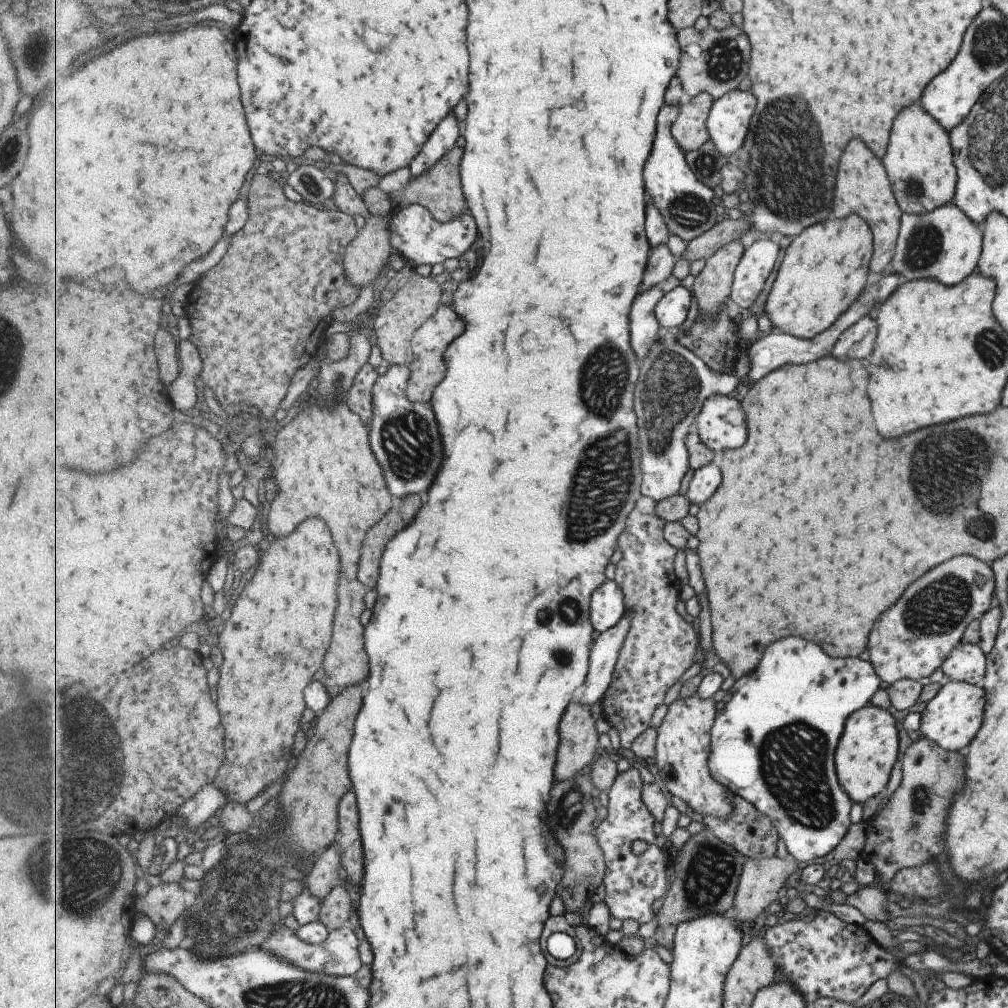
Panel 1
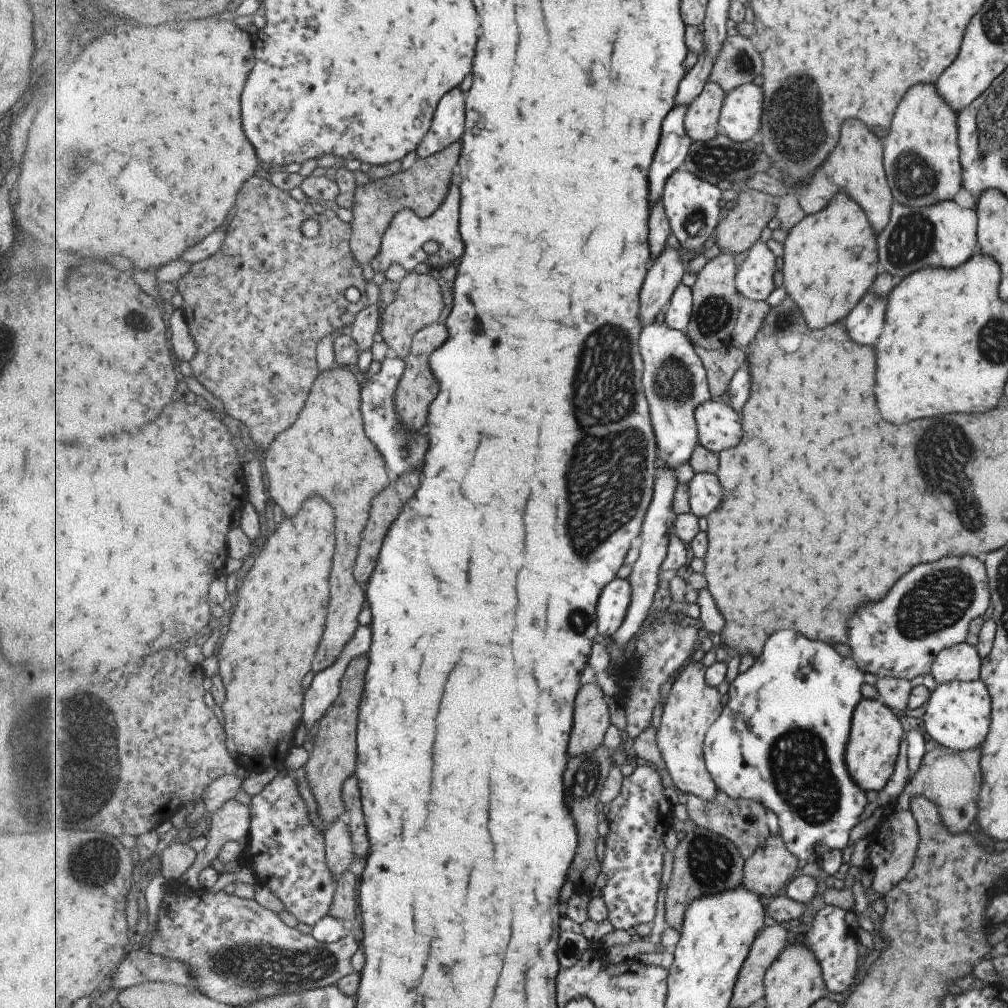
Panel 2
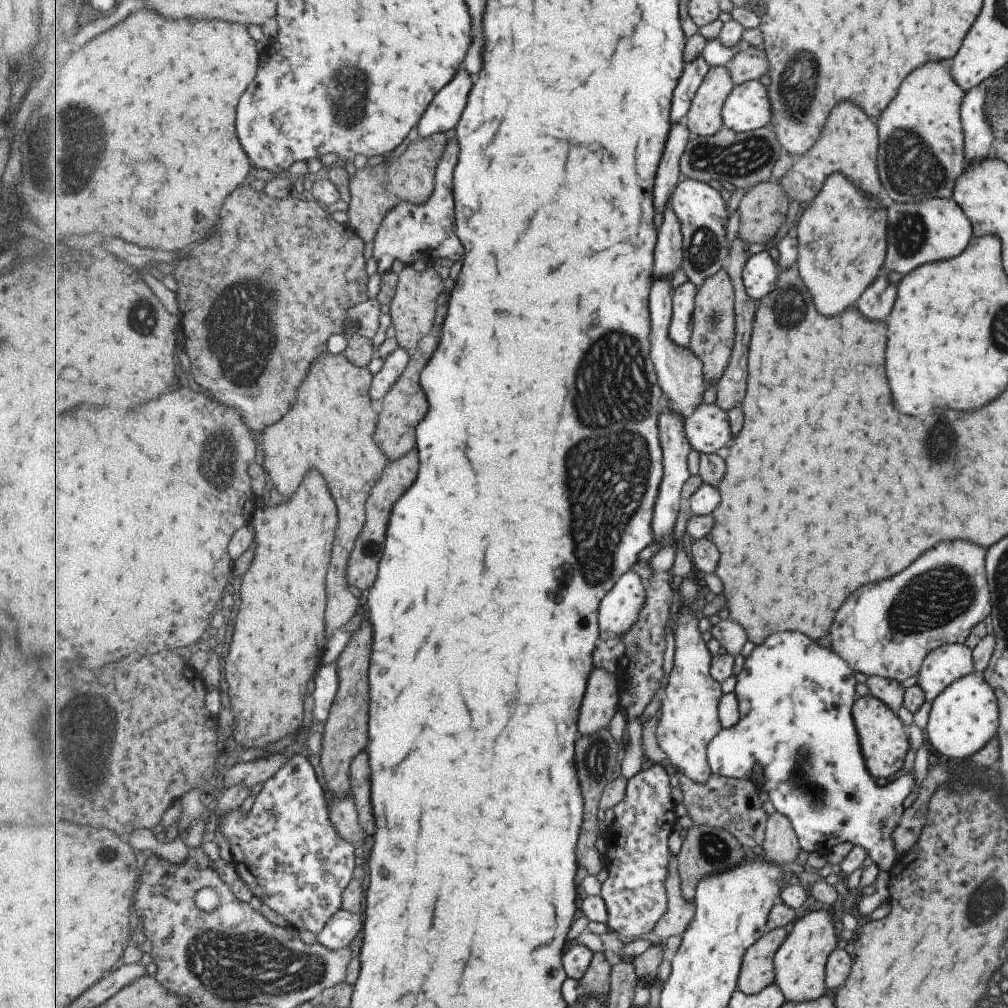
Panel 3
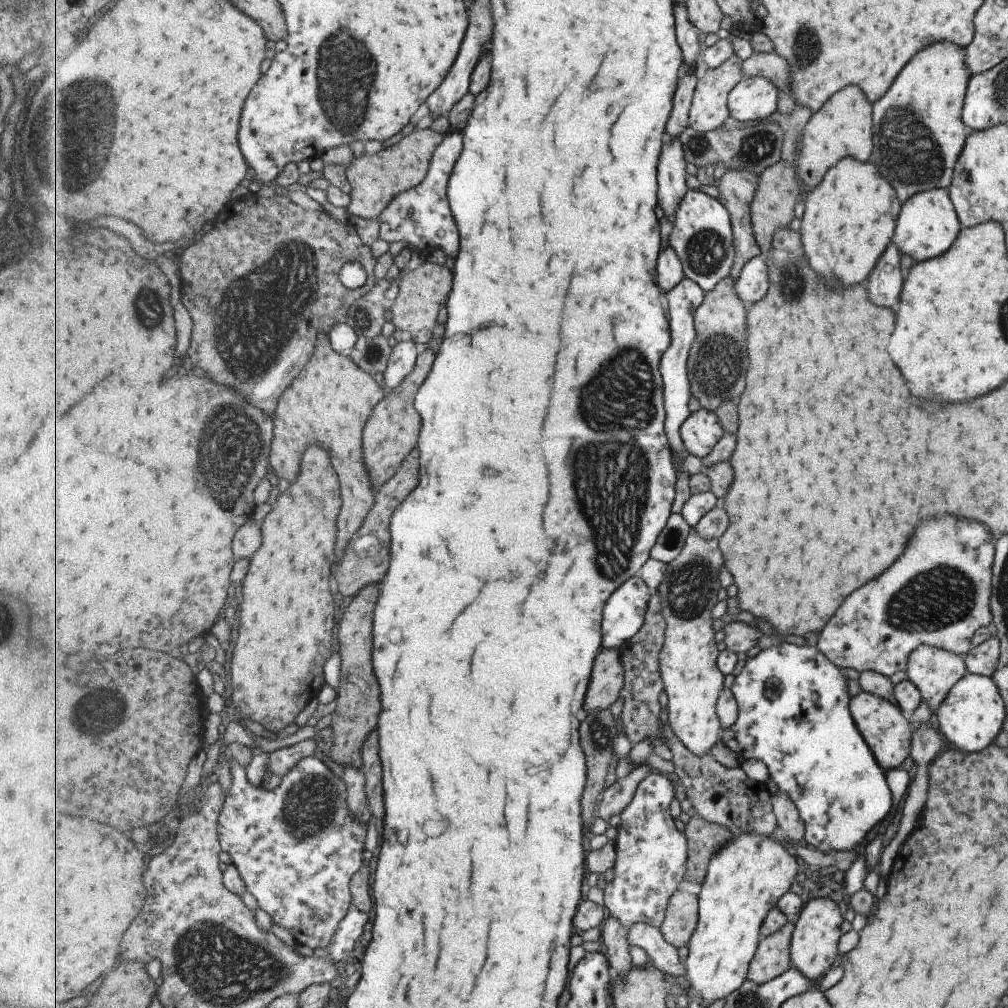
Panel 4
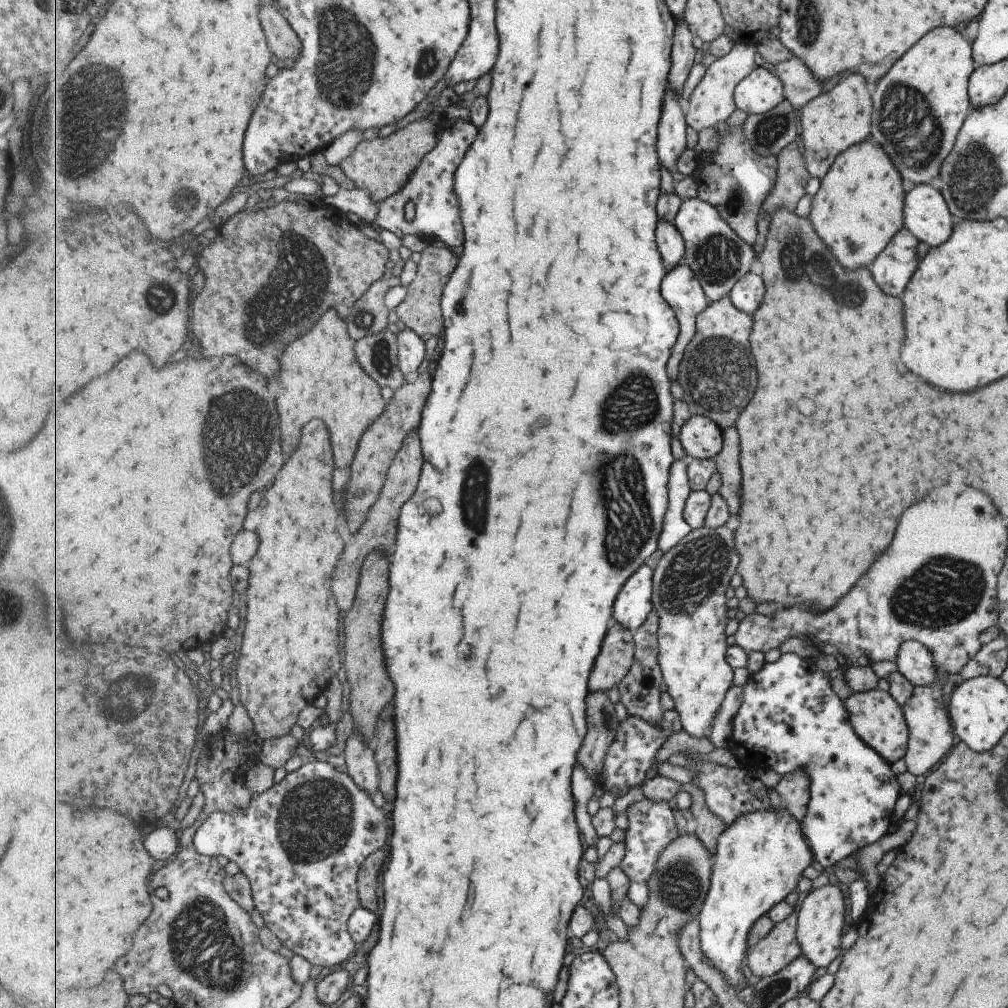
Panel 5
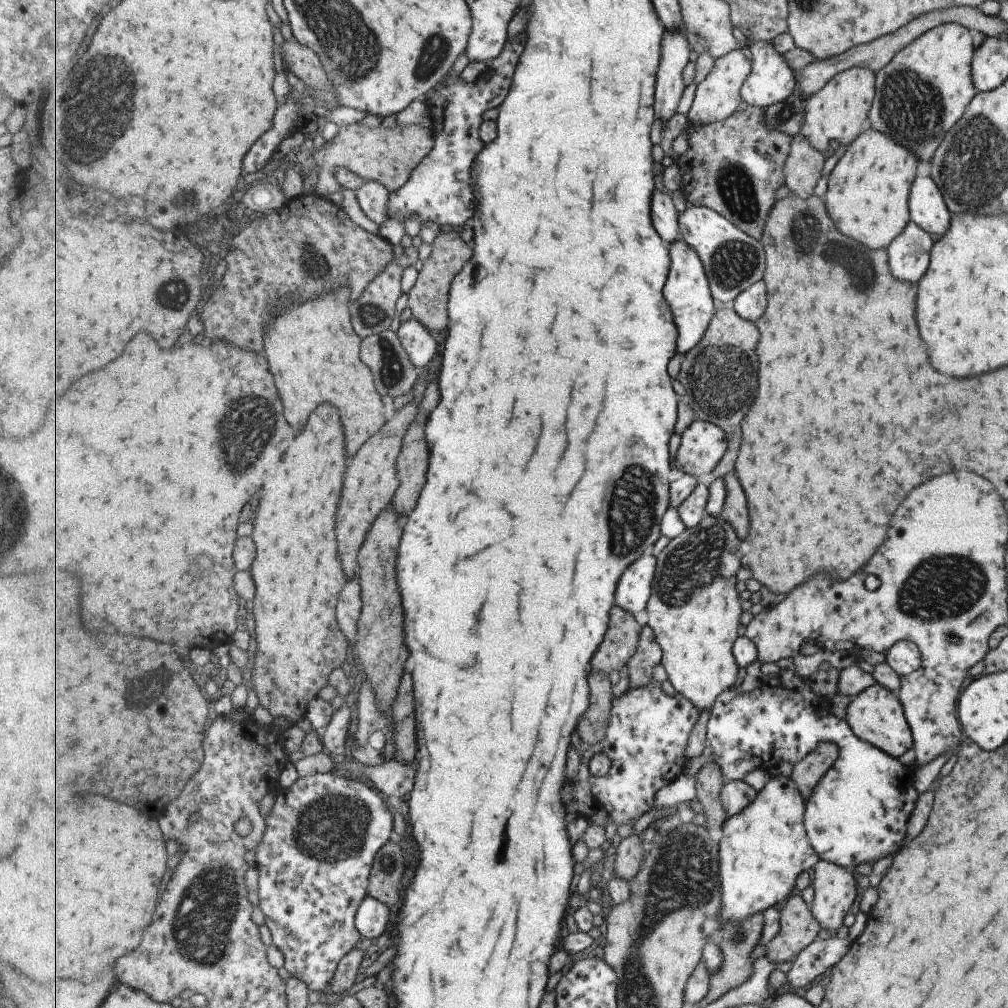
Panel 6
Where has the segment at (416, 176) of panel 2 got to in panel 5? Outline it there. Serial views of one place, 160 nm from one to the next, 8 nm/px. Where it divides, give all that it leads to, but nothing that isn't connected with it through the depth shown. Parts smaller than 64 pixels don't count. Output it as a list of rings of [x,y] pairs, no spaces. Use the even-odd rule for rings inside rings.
[[[433,117],[413,121],[388,137],[363,139],[339,165],[356,182],[357,187],[369,189],[373,200],[382,203],[408,184],[421,161],[438,145],[439,130]]]

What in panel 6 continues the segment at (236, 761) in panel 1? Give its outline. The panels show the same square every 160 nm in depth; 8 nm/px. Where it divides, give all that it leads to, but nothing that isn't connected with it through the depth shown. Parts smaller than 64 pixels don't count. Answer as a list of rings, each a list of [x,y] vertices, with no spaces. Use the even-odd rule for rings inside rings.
[[[325,404],[321,406],[321,410],[317,414],[313,414],[313,418],[309,420],[305,430],[297,430],[297,438],[293,442],[293,446],[289,446],[289,450],[285,450],[281,464],[269,472],[269,482],[251,498],[259,502],[259,510],[257,510],[257,522],[255,522],[255,542],[257,542],[257,560],[253,564],[253,578],[257,584],[257,598],[255,598],[255,616],[257,616],[257,634],[259,634],[259,654],[255,654],[254,665],[251,670],[250,683],[254,686],[257,696],[259,696],[259,705],[267,710],[274,718],[281,718],[281,722],[277,722],[277,726],[285,726],[285,722],[301,722],[301,718],[309,710],[309,702],[316,699],[321,692],[321,688],[325,688],[329,684],[329,676],[331,672],[347,664],[347,652],[351,651],[351,642],[347,640],[347,635],[341,632],[339,628],[339,620],[337,620],[337,600],[339,594],[345,590],[347,578],[341,566],[341,558],[339,558],[339,550],[337,550],[337,532],[335,532],[335,518],[337,518],[337,510],[339,510],[339,502],[341,502],[341,492],[343,492],[343,482],[345,482],[345,470],[347,470],[347,452],[345,452],[345,430],[343,430],[343,422],[341,422],[341,414],[333,404]]]

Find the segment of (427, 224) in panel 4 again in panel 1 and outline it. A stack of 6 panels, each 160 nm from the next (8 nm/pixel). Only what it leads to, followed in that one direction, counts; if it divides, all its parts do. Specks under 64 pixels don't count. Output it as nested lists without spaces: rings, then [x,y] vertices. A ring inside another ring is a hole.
[[[419,204],[407,205],[403,210],[399,209],[397,218],[392,218],[392,253],[410,263],[412,268],[419,264],[443,264],[447,260],[459,258],[463,252],[467,252],[477,240],[477,228],[475,220],[465,214],[465,218],[453,218],[453,222],[441,222],[433,216],[430,210]]]

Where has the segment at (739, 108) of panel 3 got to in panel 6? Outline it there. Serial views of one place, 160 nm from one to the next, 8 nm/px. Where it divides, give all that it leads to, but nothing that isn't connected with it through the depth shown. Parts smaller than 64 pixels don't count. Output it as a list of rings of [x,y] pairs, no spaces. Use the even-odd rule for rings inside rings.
[[[752,40],[748,47],[752,55],[751,74],[742,88],[742,98],[749,105],[766,109],[772,104],[783,102],[798,92],[797,72],[787,64],[783,53],[777,52],[766,40]]]

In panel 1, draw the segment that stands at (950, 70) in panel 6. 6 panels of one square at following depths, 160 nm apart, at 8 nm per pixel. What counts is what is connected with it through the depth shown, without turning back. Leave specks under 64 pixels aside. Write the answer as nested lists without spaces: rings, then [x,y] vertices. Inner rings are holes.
[[[919,102],[913,103],[913,106],[905,106],[905,110],[901,110],[901,114],[897,114],[897,118],[893,120],[885,154],[880,158],[880,161],[901,213],[916,215],[929,213],[930,210],[952,201],[956,183],[956,170],[952,163],[949,135],[937,120],[922,109]]]

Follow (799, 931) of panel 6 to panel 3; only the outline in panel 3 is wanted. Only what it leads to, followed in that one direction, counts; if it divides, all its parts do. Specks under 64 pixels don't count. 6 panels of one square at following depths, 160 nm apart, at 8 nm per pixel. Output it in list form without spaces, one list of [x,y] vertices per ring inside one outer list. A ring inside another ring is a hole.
[[[787,928],[769,930],[744,956],[738,990],[754,995],[776,982],[774,966],[777,951],[789,936]]]

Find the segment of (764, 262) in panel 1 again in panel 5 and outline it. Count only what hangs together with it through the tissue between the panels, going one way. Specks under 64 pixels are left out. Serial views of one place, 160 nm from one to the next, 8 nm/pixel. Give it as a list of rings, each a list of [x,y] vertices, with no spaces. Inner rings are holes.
[[[759,271],[749,273],[732,290],[732,301],[746,313],[753,314],[765,300],[765,281]]]

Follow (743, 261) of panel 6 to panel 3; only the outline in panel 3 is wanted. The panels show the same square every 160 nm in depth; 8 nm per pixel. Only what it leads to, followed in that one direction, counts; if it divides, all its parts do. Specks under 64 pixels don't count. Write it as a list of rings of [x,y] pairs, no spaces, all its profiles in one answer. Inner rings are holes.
[[[688,178],[679,183],[671,200],[677,216],[682,222],[684,236],[684,257],[682,269],[687,278],[699,288],[703,283],[725,269],[730,261],[731,244],[727,240],[727,224],[729,224],[729,212],[722,191],[709,186],[705,181]]]

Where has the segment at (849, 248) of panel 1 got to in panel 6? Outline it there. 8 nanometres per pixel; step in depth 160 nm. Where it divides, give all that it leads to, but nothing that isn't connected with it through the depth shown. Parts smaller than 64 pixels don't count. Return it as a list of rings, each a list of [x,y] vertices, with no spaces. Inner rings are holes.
[[[871,128],[861,133],[828,174],[827,189],[821,196],[835,228],[867,248],[887,246],[909,221],[908,194],[917,163],[909,149],[886,134]]]

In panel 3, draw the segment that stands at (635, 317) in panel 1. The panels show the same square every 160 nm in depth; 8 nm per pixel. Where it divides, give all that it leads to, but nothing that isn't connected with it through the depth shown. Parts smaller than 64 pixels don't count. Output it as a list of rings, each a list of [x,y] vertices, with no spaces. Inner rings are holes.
[[[672,202],[664,208],[663,222],[659,227],[659,241],[656,246],[655,279],[671,277],[682,268],[684,257],[684,236],[682,222],[677,216]]]

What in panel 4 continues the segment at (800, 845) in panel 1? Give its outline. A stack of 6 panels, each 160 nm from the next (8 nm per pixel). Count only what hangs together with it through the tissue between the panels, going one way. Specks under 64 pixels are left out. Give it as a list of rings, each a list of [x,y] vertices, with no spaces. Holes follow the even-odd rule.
[[[782,642],[780,646],[772,646],[763,649],[757,656],[747,660],[747,664],[741,674],[735,677],[732,686],[735,698],[737,699],[740,713],[737,722],[728,729],[723,730],[723,740],[727,746],[731,747],[741,759],[762,759],[769,767],[770,778],[777,784],[781,791],[785,791],[788,797],[791,797],[799,807],[800,818],[803,818],[806,824],[806,842],[810,848],[817,849],[819,852],[829,852],[829,850],[851,850],[855,848],[865,836],[867,832],[881,823],[883,818],[893,813],[891,805],[891,793],[885,781],[885,771],[877,764],[876,758],[865,744],[863,738],[856,729],[849,710],[847,710],[847,702],[849,702],[849,694],[845,690],[845,678],[839,674],[839,670],[835,668],[835,664],[829,662],[828,658],[817,649],[817,647],[809,647],[803,644],[798,646]]]

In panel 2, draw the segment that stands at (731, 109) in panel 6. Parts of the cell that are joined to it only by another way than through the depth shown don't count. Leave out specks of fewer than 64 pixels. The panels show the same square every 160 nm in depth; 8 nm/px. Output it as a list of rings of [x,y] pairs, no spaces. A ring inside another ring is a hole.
[[[709,81],[686,114],[687,134],[695,141],[712,141],[721,134],[720,114],[727,92],[715,81]]]

